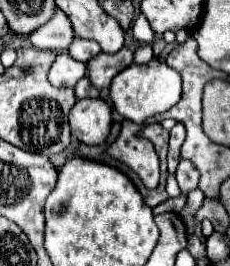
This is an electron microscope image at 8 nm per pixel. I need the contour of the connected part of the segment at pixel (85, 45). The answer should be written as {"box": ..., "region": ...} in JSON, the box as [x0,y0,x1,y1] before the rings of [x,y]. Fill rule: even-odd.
{"box":[69,38,101,62],"region":[[[75,38],[69,46],[69,54],[79,60],[79,62],[89,62],[93,56],[97,56],[101,52],[101,46],[95,40],[81,40]]]}

